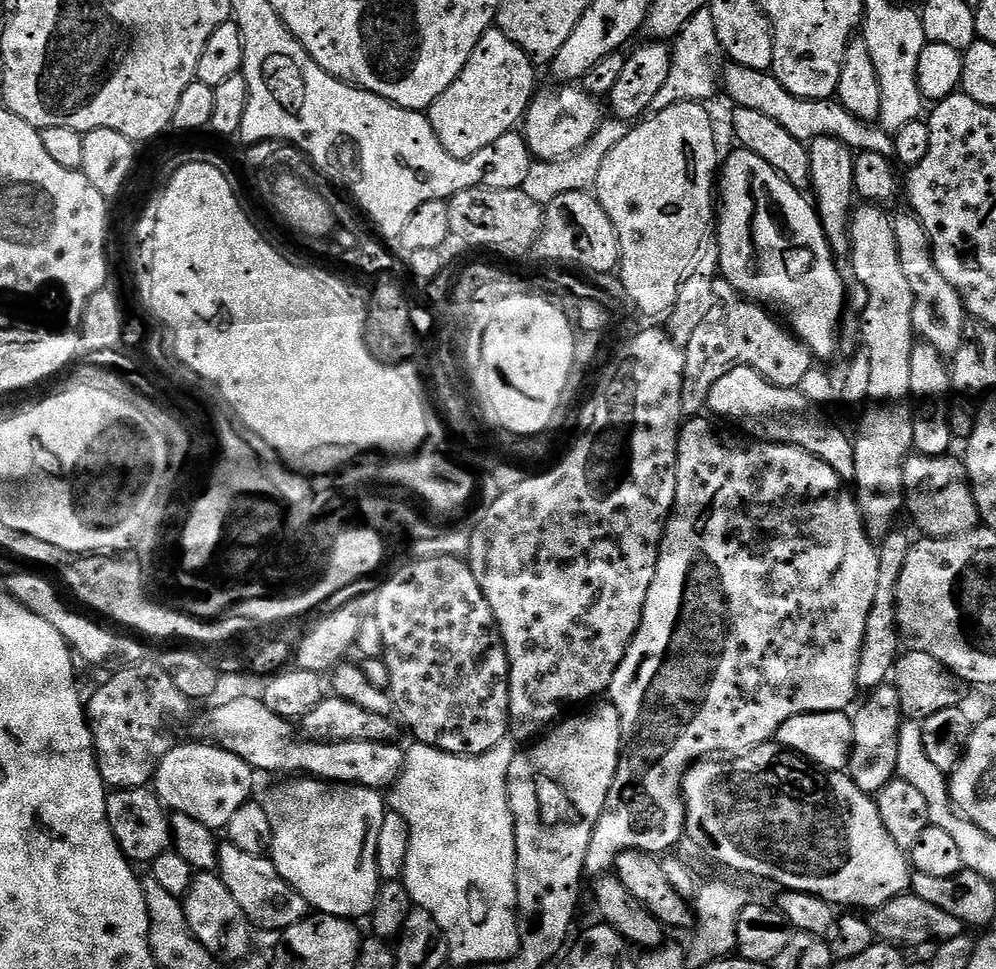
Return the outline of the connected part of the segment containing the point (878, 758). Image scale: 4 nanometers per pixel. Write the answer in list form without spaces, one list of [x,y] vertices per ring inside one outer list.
[[[885,682],[871,689],[869,696],[872,697],[852,716],[852,753],[846,772],[862,791],[879,794],[898,776],[902,713],[895,683]]]

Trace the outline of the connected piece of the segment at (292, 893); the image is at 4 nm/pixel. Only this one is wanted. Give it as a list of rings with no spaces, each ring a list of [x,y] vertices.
[[[227,842],[221,843],[218,875],[226,890],[230,890],[234,898],[238,898],[238,906],[242,906],[249,920],[257,925],[269,924],[272,928],[283,930],[294,926],[309,915],[310,905],[306,898],[302,898],[302,894],[291,888],[288,880],[282,878],[282,874],[278,874],[267,855],[246,854],[246,850],[238,850],[238,846]]]

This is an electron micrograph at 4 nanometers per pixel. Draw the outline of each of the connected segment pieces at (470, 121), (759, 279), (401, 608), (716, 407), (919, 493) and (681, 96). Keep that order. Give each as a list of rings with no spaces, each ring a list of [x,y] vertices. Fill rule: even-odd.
[[[499,27],[489,28],[486,34],[482,34],[478,46],[474,46],[474,54],[466,62],[462,74],[458,74],[458,78],[454,78],[446,91],[426,109],[434,134],[438,134],[438,142],[442,142],[442,146],[446,146],[446,150],[459,160],[469,160],[474,154],[492,147],[502,134],[513,131],[523,121],[528,105],[538,91],[536,71],[537,65],[508,35]]]
[[[742,147],[735,151],[729,154],[725,164],[723,161],[718,176],[718,200],[724,205],[721,208],[719,205],[714,235],[720,247],[723,283],[725,280],[733,293],[753,302],[763,302],[768,306],[777,304],[784,308],[783,319],[790,325],[791,331],[804,341],[817,361],[828,360],[836,352],[836,331],[840,328],[840,315],[844,308],[846,312],[846,287],[836,269],[837,257],[820,225],[820,213],[813,201],[776,172],[770,162]]]
[[[459,555],[438,556],[429,560],[413,559],[400,568],[380,588],[376,596],[374,618],[382,630],[388,685],[399,719],[417,736],[420,744],[429,744],[455,756],[481,756],[498,742],[509,739],[512,715],[508,689],[508,652],[500,636],[486,594],[478,586],[472,568]]]
[[[732,368],[714,386],[708,395],[707,411],[713,417],[725,416],[745,428],[749,437],[770,440],[773,444],[793,444],[826,462],[845,482],[856,479],[854,470],[853,437],[847,436],[836,424],[823,420],[816,412],[796,412],[800,408],[801,397],[793,389],[780,388],[763,373],[753,368]]]
[[[909,455],[904,462],[904,502],[907,515],[912,515],[912,520],[921,528],[925,537],[937,540],[943,536],[957,536],[959,532],[967,532],[968,504],[969,508],[976,503],[976,493],[972,491],[968,479],[968,469],[963,459],[955,460],[955,455],[946,456],[921,456]]]
[[[711,7],[698,10],[698,13],[690,18],[690,22],[676,38],[671,53],[669,77],[666,78],[662,89],[658,90],[657,96],[649,108],[649,111],[654,114],[668,109],[680,101],[709,102],[708,100],[712,99],[716,92],[719,93],[722,53]]]

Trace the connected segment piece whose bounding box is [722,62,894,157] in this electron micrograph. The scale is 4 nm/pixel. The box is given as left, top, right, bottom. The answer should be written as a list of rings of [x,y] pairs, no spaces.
[[[725,63],[722,68],[722,88],[728,91],[736,108],[758,110],[758,114],[766,114],[766,118],[774,118],[782,130],[792,134],[794,138],[811,142],[823,136],[843,137],[849,148],[866,152],[877,152],[891,157],[894,152],[894,140],[889,133],[875,123],[860,120],[851,116],[835,99],[807,100],[790,94],[768,72],[750,70],[741,64]]]

